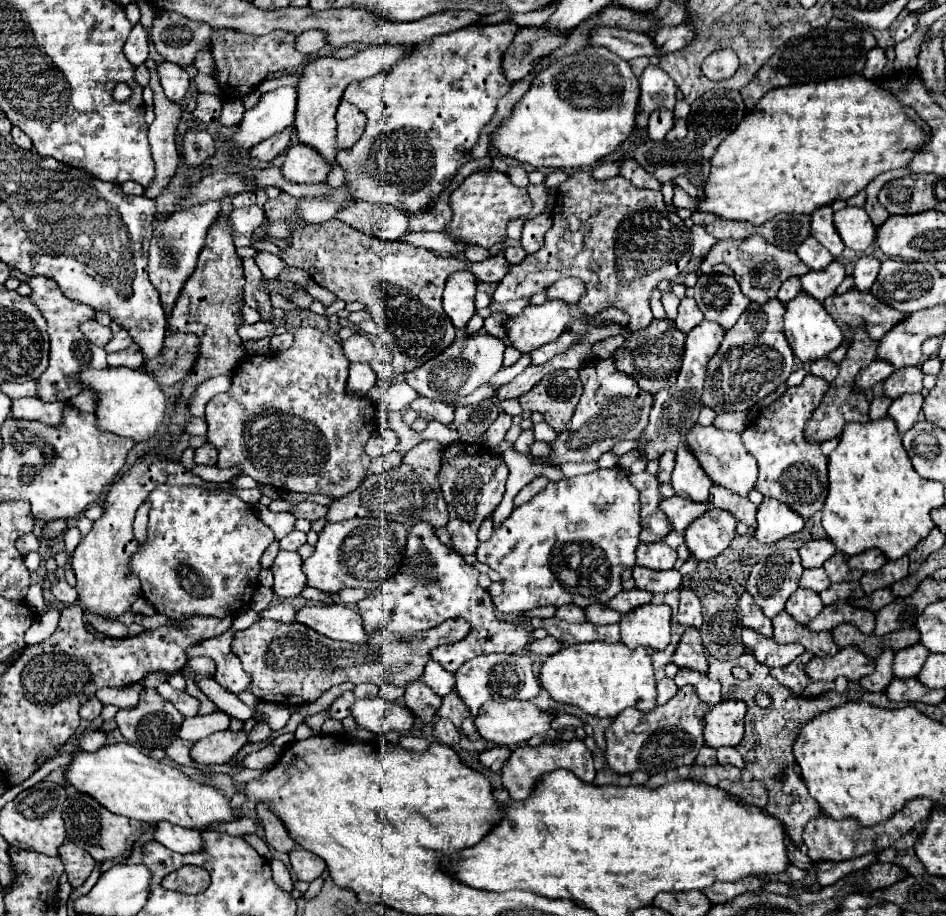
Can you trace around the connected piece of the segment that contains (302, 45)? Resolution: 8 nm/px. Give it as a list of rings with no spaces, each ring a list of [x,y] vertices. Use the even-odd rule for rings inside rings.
[[[308,30],[296,38],[296,50],[304,54],[318,52],[322,46],[326,46],[326,34],[320,30]]]

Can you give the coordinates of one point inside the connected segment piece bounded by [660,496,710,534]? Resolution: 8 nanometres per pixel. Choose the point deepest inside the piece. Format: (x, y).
(680, 512)

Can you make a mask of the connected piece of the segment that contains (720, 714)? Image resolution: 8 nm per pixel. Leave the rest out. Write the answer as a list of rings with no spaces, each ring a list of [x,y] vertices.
[[[722,700],[710,708],[704,724],[704,740],[710,748],[738,746],[744,738],[746,704],[742,700]]]

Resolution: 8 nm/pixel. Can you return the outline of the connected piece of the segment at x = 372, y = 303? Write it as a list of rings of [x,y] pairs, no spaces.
[[[328,220],[328,224],[314,224],[312,228],[304,228],[304,232],[296,232],[296,236],[292,236],[292,240],[288,240],[288,244],[290,244],[290,248],[286,252],[282,252],[282,260],[288,266],[306,270],[318,286],[328,288],[334,296],[342,298],[344,302],[356,300],[368,308],[374,322],[382,328],[384,342],[392,352],[394,372],[404,374],[404,372],[416,370],[420,364],[426,364],[428,360],[436,358],[456,338],[456,328],[454,328],[452,320],[448,320],[448,316],[442,308],[442,290],[444,290],[446,278],[456,270],[468,270],[484,284],[498,284],[506,272],[506,266],[508,266],[504,255],[506,248],[519,245],[520,242],[507,236],[496,256],[488,256],[482,262],[468,262],[468,260],[460,260],[456,256],[436,256],[426,248],[416,248],[406,242],[376,240],[372,236],[364,236],[362,232],[356,232],[352,226],[348,226],[340,220]]]

